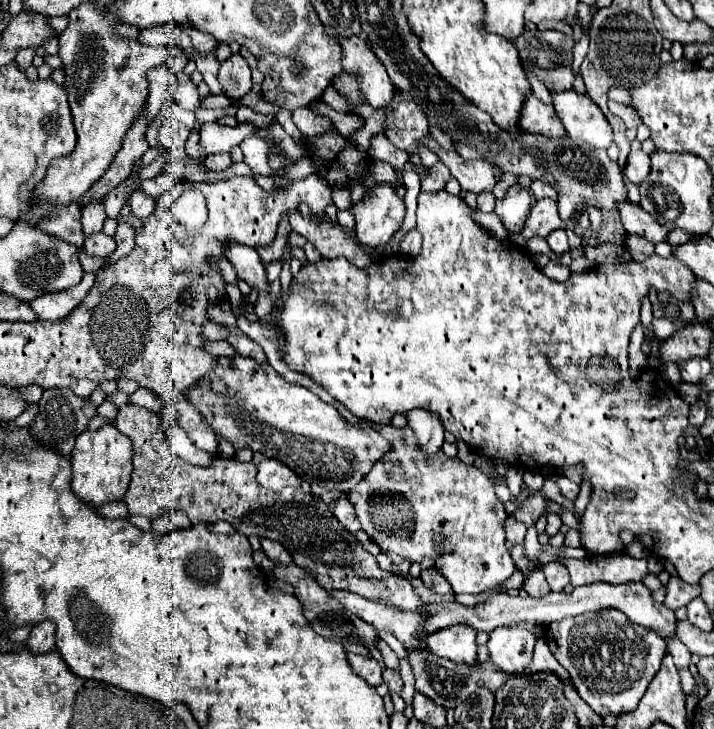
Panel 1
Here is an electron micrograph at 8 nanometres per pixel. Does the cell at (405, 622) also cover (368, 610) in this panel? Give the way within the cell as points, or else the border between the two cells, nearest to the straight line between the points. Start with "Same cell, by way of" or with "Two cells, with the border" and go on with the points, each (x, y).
Same cell, by way of (388, 617)

